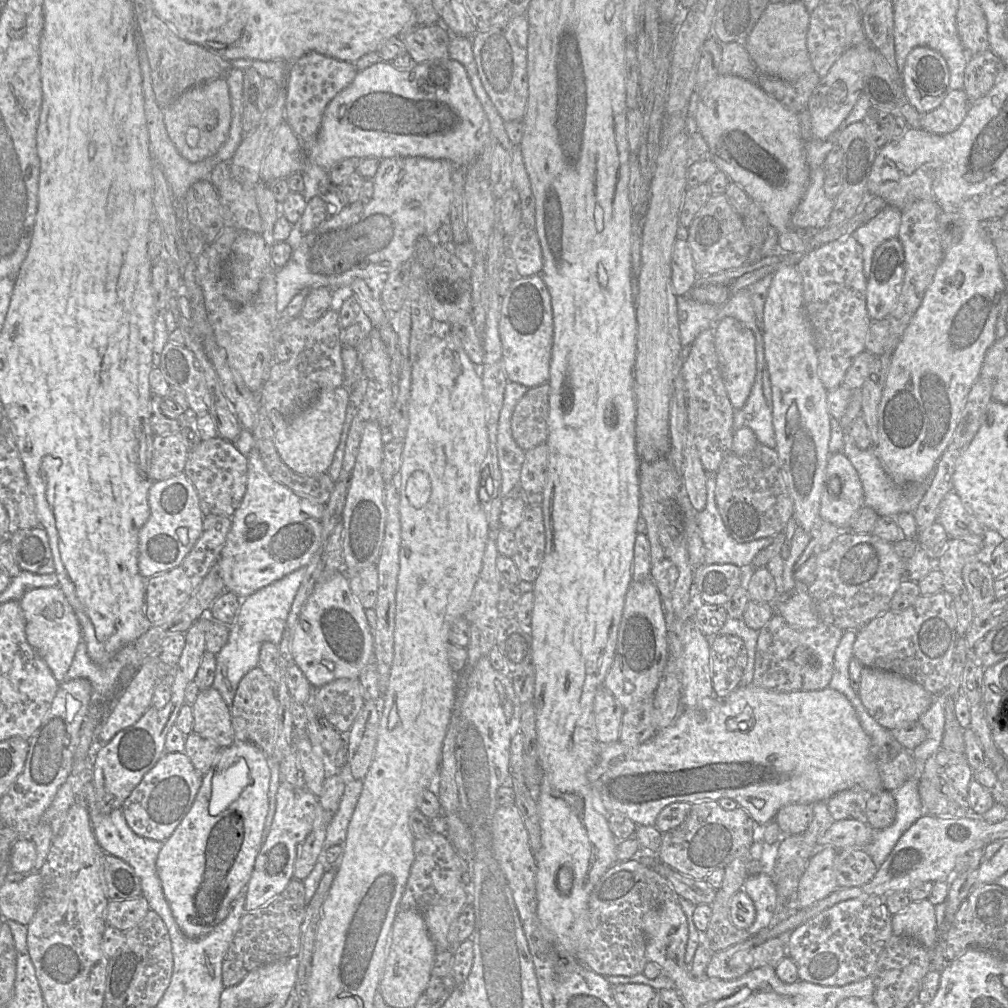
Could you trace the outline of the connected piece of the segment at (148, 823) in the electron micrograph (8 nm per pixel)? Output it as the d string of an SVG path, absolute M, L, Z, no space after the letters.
M184 751L164 753L156 765L143 776L121 807L129 828L140 837L166 841L192 807L202 777Z

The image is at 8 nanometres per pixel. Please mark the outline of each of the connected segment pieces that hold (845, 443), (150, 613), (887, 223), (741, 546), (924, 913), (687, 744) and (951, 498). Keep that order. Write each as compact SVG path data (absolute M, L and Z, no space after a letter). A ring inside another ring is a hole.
M831 417L829 451L830 455L843 451L843 453L847 456L858 472L864 492L864 506L872 508L879 517L896 517L902 512L913 513L931 483L930 476L923 482L913 483L907 486L897 485L885 471L880 459L875 453L874 448L866 450L859 449L850 434L850 428L845 430L840 422L834 417Z
M205 516L202 533L183 562L176 568L147 579L145 614L151 627L163 625L174 618L196 593L212 566L218 561L231 526L230 517Z
M887 205L875 217L857 228L851 235L863 248L863 272L868 279L875 250L886 240L898 237L901 211Z
M707 473L707 500L705 508L698 512L697 522L705 546L706 564L735 564L747 572L760 550L772 543L773 537L750 542L738 542L728 532L715 501L715 474Z
M928 898L911 901L903 910L892 916L894 935L908 936L931 949L938 940L935 905Z
M754 684L739 685L728 696L717 698L714 695L703 698L697 708L682 709L675 721L667 728L658 730L653 738L635 746L627 746L617 741L606 745L600 745L600 752L596 764L587 774L592 789L599 795L608 813L621 813L630 818L635 824L643 826L655 826L656 818L660 811L667 805L675 802L695 803L704 800L717 801L720 798L730 798L739 807L743 808L756 824L766 825L774 820L778 810L790 803L814 802L816 800L828 800L834 794L846 789L862 789L869 795L883 789L879 772L878 761L874 755L871 740L863 730L855 709L845 695L826 687L819 690L776 692ZM745 708L752 708L752 717L746 731L729 730L726 721L745 713Z
M954 491L948 492L938 507L937 520L950 538L984 546L985 526L977 521Z

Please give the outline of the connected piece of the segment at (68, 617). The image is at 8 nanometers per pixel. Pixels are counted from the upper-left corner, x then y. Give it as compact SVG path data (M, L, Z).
M59 586L31 589L19 600L30 646L45 661L54 678L63 682L82 640L78 618Z

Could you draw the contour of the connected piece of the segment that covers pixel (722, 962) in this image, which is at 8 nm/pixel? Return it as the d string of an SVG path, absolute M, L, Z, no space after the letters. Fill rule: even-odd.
M752 936L729 948L712 953L706 969L707 977L722 980L737 979L752 969Z

